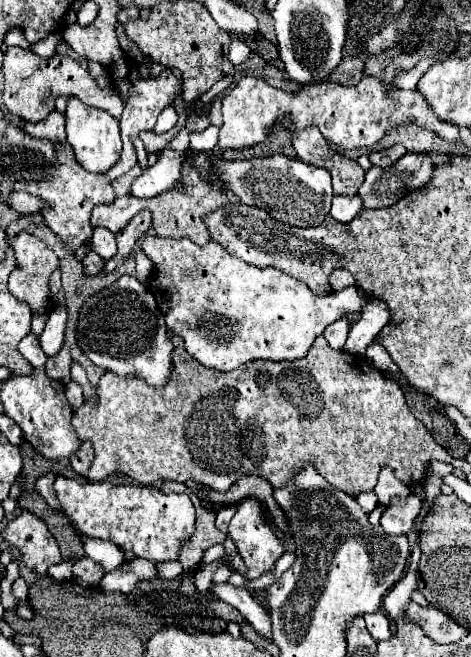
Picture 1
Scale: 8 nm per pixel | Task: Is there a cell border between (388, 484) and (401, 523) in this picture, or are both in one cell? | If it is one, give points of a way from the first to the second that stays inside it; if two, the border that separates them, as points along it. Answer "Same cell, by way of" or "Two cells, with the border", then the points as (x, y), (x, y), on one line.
Two cells, with the border (385, 508), (389, 505), (390, 499), (392, 497), (398, 496), (404, 498), (408, 497), (408, 495), (411, 494)

